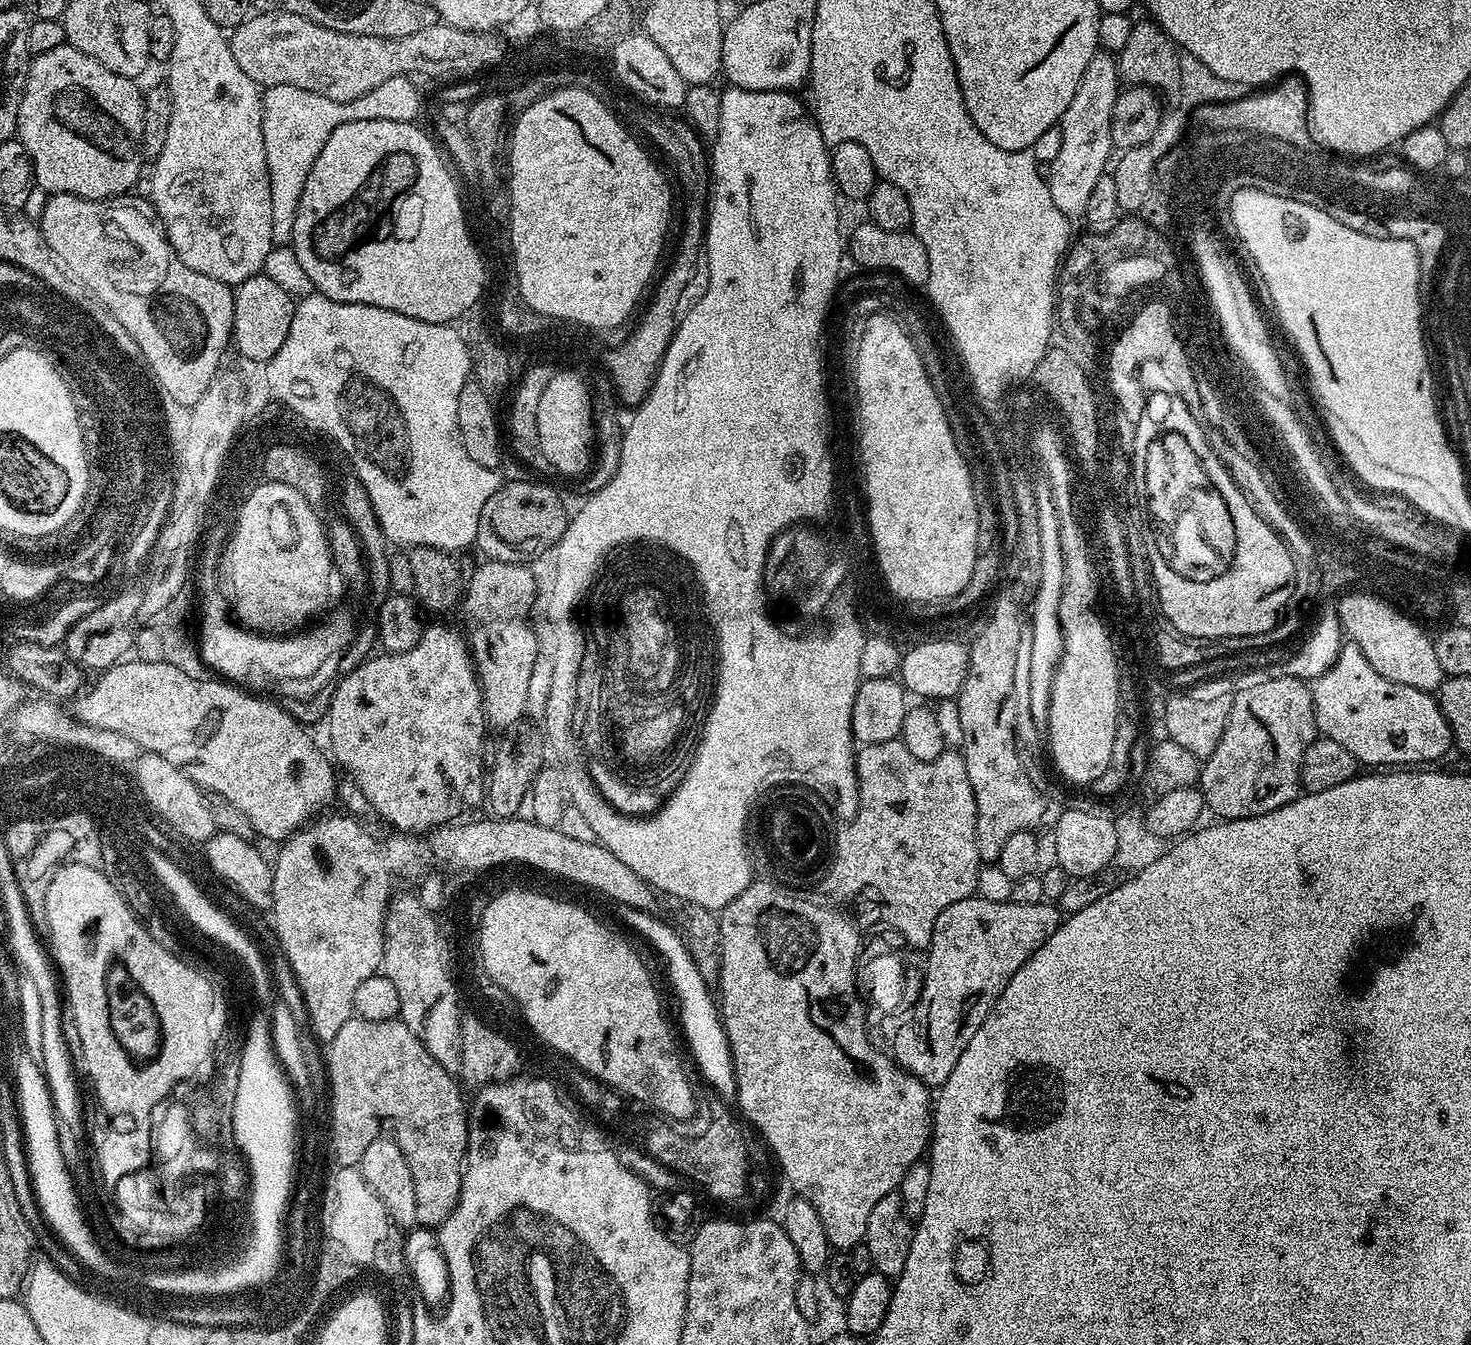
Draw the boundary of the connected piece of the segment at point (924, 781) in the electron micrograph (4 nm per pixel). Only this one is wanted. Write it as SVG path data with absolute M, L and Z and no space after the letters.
M899 738L890 742L874 742L863 745L856 752L856 777L858 778L858 810L836 836L836 845L832 848L832 880L846 895L852 896L857 910L870 923L885 924L886 927L893 928L912 948L927 949L934 934L934 922L938 922L938 914L942 914L942 910L946 910L946 906L959 900L965 900L967 896L975 893L978 874L982 867L976 841L974 790L970 786L970 774L966 774L964 757L959 751L945 750L941 756L934 758L934 762L922 762L916 760L914 754L910 754L910 750L906 750L906 746Z

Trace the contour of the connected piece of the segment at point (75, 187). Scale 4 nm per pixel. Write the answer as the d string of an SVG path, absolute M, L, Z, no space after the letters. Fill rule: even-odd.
M62 43L54 46L54 50L37 52L31 57L28 66L28 77L24 83L24 93L22 102L18 106L18 122L16 123L16 136L26 146L26 150L32 159L32 165L36 171L35 187L41 188L49 194L66 194L67 196L81 196L87 200L111 200L120 198L123 192L128 192L136 184L136 179L140 176L140 164L136 161L136 152L141 151L144 138L144 98L141 89L136 89L137 81L135 79L114 74L114 70L106 70L102 62L94 62L90 54L82 54L70 43Z

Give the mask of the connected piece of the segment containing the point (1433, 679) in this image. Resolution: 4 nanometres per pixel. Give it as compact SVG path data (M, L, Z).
M1351 596L1351 599L1343 599L1335 607L1344 630L1349 629L1350 624L1356 626L1355 630L1347 631L1347 639L1362 650L1366 662L1370 662L1382 678L1402 682L1402 686L1414 686L1423 692L1435 693L1439 689L1446 677L1442 666L1438 666L1432 636L1424 628L1417 631L1408 621L1396 616L1392 609L1376 599L1368 599L1368 596Z

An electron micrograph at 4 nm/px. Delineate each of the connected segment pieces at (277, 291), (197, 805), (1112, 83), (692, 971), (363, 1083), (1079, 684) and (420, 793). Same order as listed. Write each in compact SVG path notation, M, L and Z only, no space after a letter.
M265 274L251 276L246 278L246 282L235 285L232 323L234 348L259 366L267 365L268 360L278 354L282 342L286 342L286 334L290 334L290 322L294 322L296 306L294 297Z
M153 752L137 755L136 763L139 765L140 783L143 784L148 798L161 813L164 813L167 827L177 837L185 836L186 839L193 840L197 846L200 846L216 835L218 829L214 822L214 814L210 812L208 796L199 784L195 784L178 766L166 762L166 758Z
M1097 50L1086 66L1086 71L1079 82L1078 90L1075 91L1074 99L1066 108L1066 113L1058 127L1062 130L1062 145L1058 150L1058 155L1048 165L1046 179L1050 196L1054 201L1054 206L1060 210L1069 220L1075 218L1083 219L1087 215L1090 196L1098 180L1106 174L1111 163L1111 152L1114 152L1110 126L1113 124L1113 110L1117 104L1117 98L1122 91L1122 81L1119 74L1119 63L1117 59L1105 50Z
M624 908L624 920L636 932L641 932L650 943L656 947L658 955L664 959L668 967L668 980L680 999L680 1024L684 1027L684 1040L692 1051L692 1060L698 1071L704 1075L704 1080L717 1092L719 1099L725 1105L736 1104L736 1071L732 1065L732 1051L726 1038L724 1021L720 1019L720 1010L714 999L713 989L698 974L698 966L694 966L694 958L688 952L681 933L671 923L663 924L655 920L651 911L642 908Z
M359 1018L348 1020L342 1026L342 1030L338 1030L338 1034L334 1034L334 1038L327 1041L326 1048L328 1048L326 1067L328 1087L330 1089L330 1118L333 1120L356 1120L356 1124L336 1124L336 1137L330 1140L330 1152L336 1155L335 1163L337 1165L359 1165L360 1161L356 1158L356 1152L360 1152L360 1148L366 1148L366 1146L370 1145L370 1142L374 1142L378 1137L372 1130L372 1120L376 1120L376 1116L396 1116L396 1128L400 1128L402 1154L405 1155L406 1162L412 1160L410 1174L413 1175L414 1198L416 1199L416 1224L420 1226L439 1226L452 1213L454 1206L460 1200L460 1187L462 1186L462 1174L464 1173L464 1155L468 1152L470 1119L468 1120L467 1114L464 1113L464 1096L460 1093L459 1086L456 1085L457 1077L442 1066L438 1066L438 1062L430 1054L430 1050L426 1050L426 1046L422 1046L422 1042L416 1037L414 1030L410 1030L410 1026L403 1024L399 1018L383 1020L382 1022L370 1022Z
M1039 437L1038 459L1047 479L1052 481L1052 493L1062 526L1064 555L1064 589L1058 606L1064 649L1053 678L1046 744L1052 747L1052 760L1057 770L1070 783L1091 786L1092 776L1110 766L1110 750L1114 750L1114 730L1121 707L1116 698L1116 668L1112 652L1108 652L1108 639L1096 616L1092 616L1092 568L1088 556L1084 556L1082 533L1076 532L1074 514L1068 509L1066 470L1064 460L1060 460L1058 454L1061 447L1059 439Z
M434 624L430 627L428 625L421 631L420 638L418 642L410 648L404 649L403 652L394 652L394 653L379 653L373 655L371 658L368 659L365 664L362 666L358 666L358 670L354 670L350 673L349 676L340 676L338 683L331 689L330 692L330 699L328 702L328 710L326 713L326 725L328 724L328 740L332 743L332 752L330 748L330 756L333 761L337 765L340 764L342 767L348 771L347 775L352 779L354 783L358 786L358 790L362 794L366 794L366 799L370 801L370 806L372 807L373 813L377 817L381 816L382 819L385 820L386 823L389 824L389 829L395 830L397 833L400 834L427 834L441 826L448 826L451 825L453 822L459 821L461 819L460 816L463 812L468 812L471 808L476 808L481 803L482 805L485 803L486 800L486 758L484 762L484 732L486 733L486 721L484 719L484 695L480 692L480 682L476 678L476 670L472 662L472 658L467 647L467 643L463 638L463 635L460 635L454 631L449 630L449 628L444 624Z

